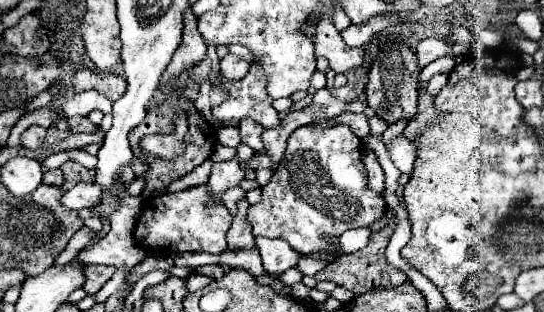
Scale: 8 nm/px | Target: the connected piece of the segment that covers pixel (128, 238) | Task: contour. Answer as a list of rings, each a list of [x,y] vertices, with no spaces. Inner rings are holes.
[[[142,195],[124,197],[120,209],[110,217],[110,233],[98,241],[90,241],[76,259],[82,263],[102,263],[114,267],[126,267],[128,271],[146,257],[146,251],[134,239],[134,227],[142,211]]]

